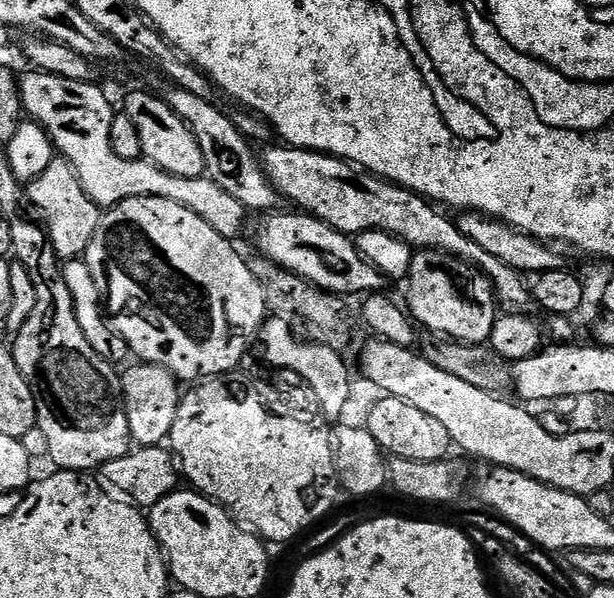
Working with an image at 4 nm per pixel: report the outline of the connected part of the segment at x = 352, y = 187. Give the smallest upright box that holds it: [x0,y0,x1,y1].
[261,145,532,309]

